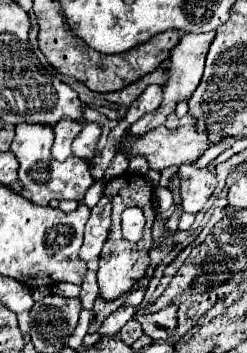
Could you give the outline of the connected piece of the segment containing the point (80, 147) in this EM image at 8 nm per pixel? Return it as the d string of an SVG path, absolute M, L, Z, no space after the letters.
M85 124L83 132L73 142L73 154L89 162L95 156L101 132L103 132L103 128L99 124Z

